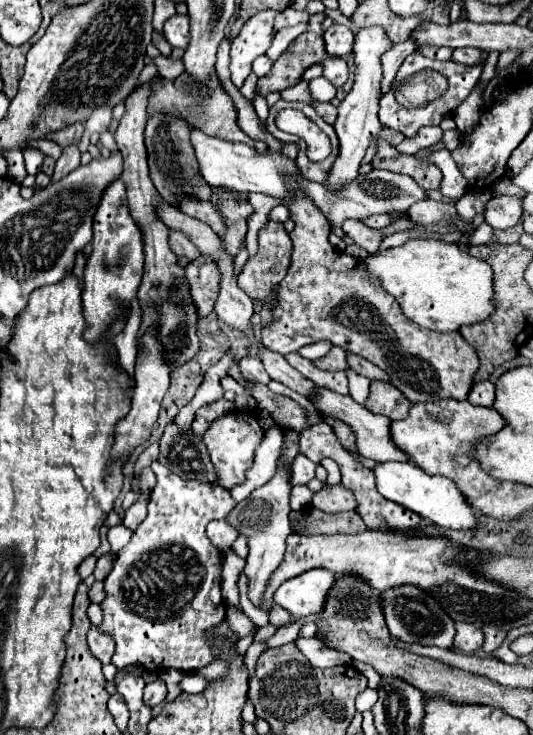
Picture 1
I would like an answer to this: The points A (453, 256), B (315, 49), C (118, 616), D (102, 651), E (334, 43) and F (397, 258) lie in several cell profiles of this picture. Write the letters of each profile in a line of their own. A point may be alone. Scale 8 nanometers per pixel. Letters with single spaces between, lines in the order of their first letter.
A F
B
C
D
E

